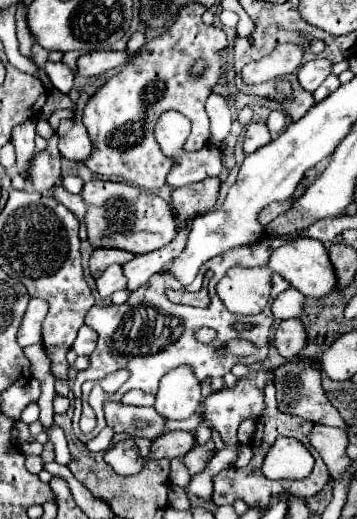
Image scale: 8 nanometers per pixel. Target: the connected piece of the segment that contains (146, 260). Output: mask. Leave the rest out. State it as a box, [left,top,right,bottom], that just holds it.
[123,222,191,292]

